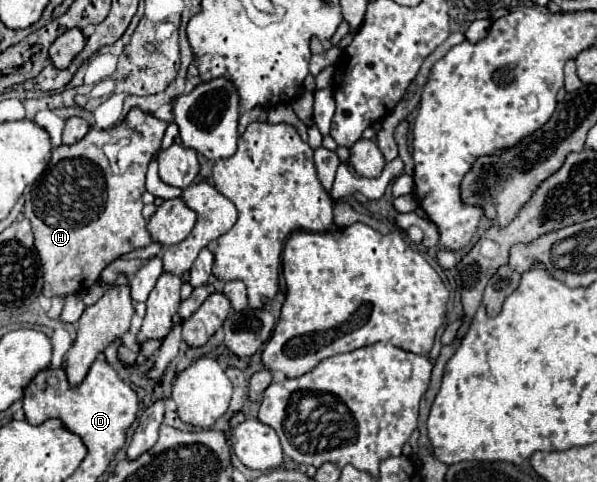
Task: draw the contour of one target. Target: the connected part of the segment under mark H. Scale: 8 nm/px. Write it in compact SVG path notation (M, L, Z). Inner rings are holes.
M131 109L129 113L127 113L127 117L117 125L117 127L113 127L113 129L105 129L105 131L97 131L97 129L91 129L87 135L85 135L85 139L81 139L79 143L75 143L75 145L61 145L61 147L55 147L53 149L53 157L51 157L51 161L49 161L49 167L43 171L43 175L25 191L25 207L23 207L23 213L25 213L25 217L31 221L31 227L33 227L33 235L35 235L35 249L37 249L37 253L39 253L39 259L41 259L41 265L43 265L43 295L45 297L53 297L53 295L71 295L71 293L85 293L93 283L97 283L99 279L101 279L101 273L103 273L103 269L109 265L109 263L113 263L117 257L121 257L123 253L129 253L129 251L133 251L133 249L139 249L139 247L147 247L149 243L151 243L151 235L149 235L149 231L147 231L147 221L143 219L143 215L141 215L141 209L143 209L143 201L141 201L141 195L145 193L145 173L147 173L147 165L149 165L149 161L153 159L153 155L159 151L159 147L161 147L161 139L163 139L163 135L165 135L165 129L167 129L167 121L161 121L161 119L157 119L155 115L151 115L151 113L145 113L145 111L141 111L141 109ZM119 139L129 139L129 145L125 145L123 149L121 149L121 153L119 153L119 173L117 175L113 175L113 171L111 171L111 165L109 165L109 159L105 157L105 153L103 153L103 145L105 143L113 143L113 141L119 141Z

